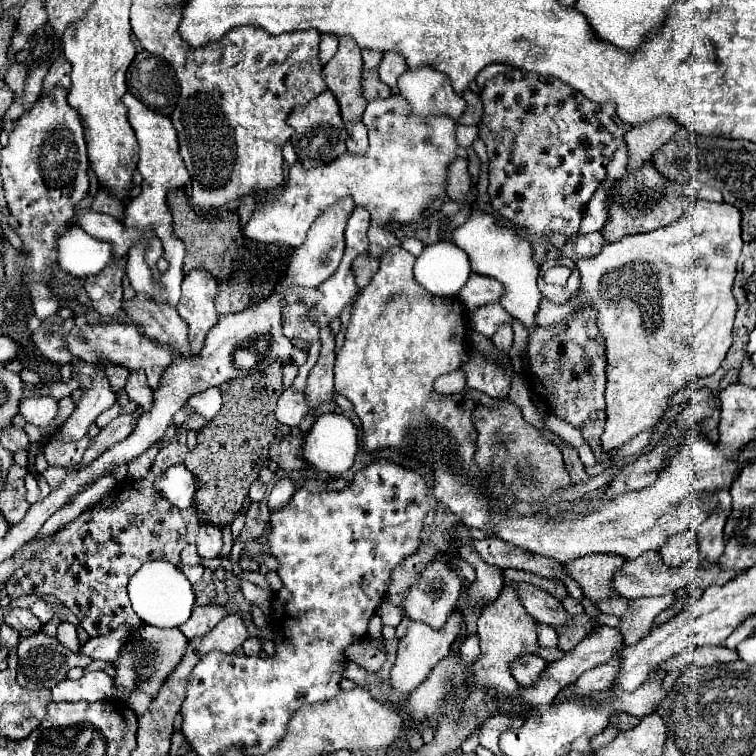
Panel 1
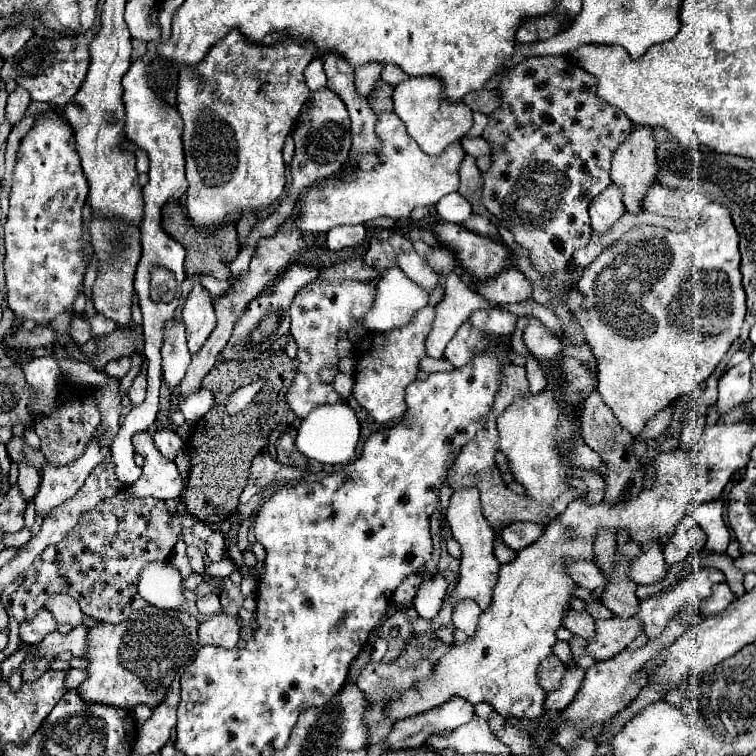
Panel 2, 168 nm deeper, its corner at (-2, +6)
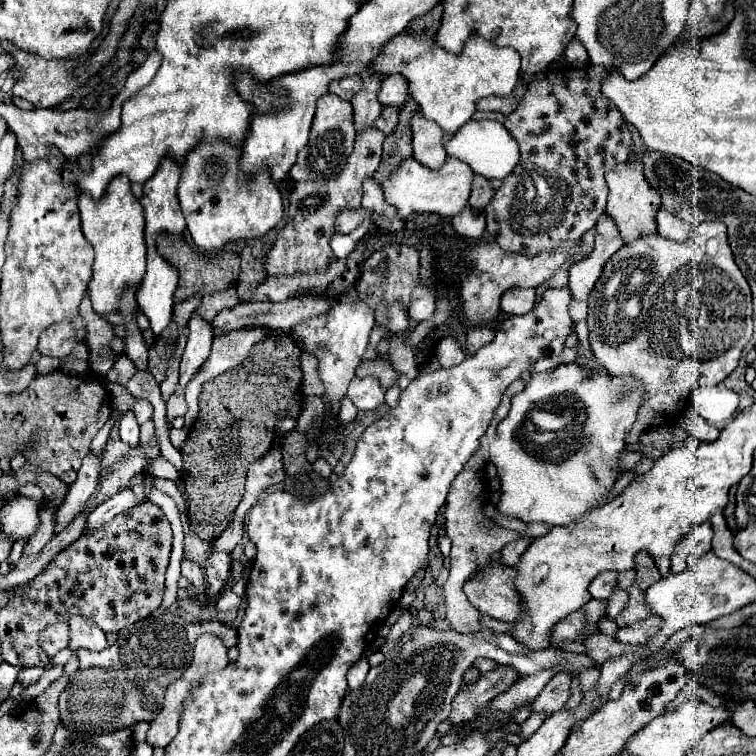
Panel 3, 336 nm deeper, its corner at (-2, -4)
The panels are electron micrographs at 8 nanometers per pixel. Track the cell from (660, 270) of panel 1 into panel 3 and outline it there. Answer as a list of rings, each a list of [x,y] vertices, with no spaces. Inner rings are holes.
[[[702,222],[700,226],[696,226],[690,232],[686,242],[672,242],[672,240],[662,238],[660,234],[652,234],[652,236],[644,236],[644,238],[620,248],[606,262],[606,266],[604,266],[604,270],[602,270],[602,274],[600,274],[596,286],[594,286],[592,294],[590,294],[590,298],[588,298],[588,328],[590,328],[592,352],[598,358],[598,362],[606,366],[608,374],[610,376],[630,374],[630,376],[640,378],[644,382],[644,386],[646,386],[646,398],[644,398],[644,402],[640,406],[640,412],[638,412],[638,418],[636,418],[632,430],[628,432],[626,442],[628,444],[638,442],[640,434],[650,430],[650,428],[676,424],[682,418],[680,414],[686,412],[690,394],[702,384],[720,384],[722,380],[726,380],[728,374],[738,366],[740,354],[742,354],[742,350],[746,348],[746,344],[752,338],[752,294],[750,294],[750,286],[748,286],[746,278],[742,276],[740,268],[734,264],[734,256],[732,256],[732,250],[728,246],[728,238],[726,238],[726,226],[722,222]]]

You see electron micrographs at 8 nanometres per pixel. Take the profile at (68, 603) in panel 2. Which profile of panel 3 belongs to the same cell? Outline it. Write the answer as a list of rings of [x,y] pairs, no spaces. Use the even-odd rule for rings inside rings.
[[[72,616],[70,624],[70,650],[88,648],[88,650],[104,650],[108,646],[106,634],[84,616]]]

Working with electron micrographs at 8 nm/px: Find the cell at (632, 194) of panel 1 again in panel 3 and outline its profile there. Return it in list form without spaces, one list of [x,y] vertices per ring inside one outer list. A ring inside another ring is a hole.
[[[660,208],[656,214],[656,222],[658,222],[658,232],[660,236],[674,240],[674,242],[684,242],[688,238],[688,234],[692,232],[692,226],[686,224],[684,220],[676,218],[674,214],[670,214],[668,210]]]

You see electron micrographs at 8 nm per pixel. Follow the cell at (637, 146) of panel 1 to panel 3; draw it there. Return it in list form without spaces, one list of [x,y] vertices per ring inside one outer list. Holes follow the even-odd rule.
[[[628,160],[624,164],[618,164],[614,170],[606,174],[606,182],[610,188],[606,214],[616,222],[618,232],[626,244],[654,234],[656,232],[656,210],[660,208],[660,194],[650,188],[642,174],[642,162],[640,160]]]

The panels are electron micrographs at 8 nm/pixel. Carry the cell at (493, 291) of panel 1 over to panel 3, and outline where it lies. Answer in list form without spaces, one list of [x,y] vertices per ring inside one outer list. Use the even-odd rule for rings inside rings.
[[[512,288],[502,298],[502,310],[506,314],[526,314],[536,304],[534,288]]]

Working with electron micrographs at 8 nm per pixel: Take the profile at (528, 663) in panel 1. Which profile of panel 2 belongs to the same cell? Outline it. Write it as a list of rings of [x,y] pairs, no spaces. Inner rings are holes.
[[[554,654],[548,656],[548,660],[542,660],[540,662],[540,672],[538,672],[538,680],[540,680],[540,686],[550,692],[550,690],[556,690],[560,686],[560,680],[566,672],[566,666],[564,662],[560,662]]]

